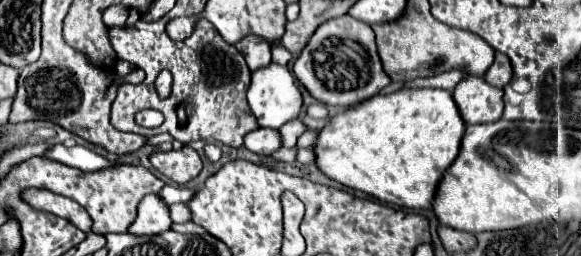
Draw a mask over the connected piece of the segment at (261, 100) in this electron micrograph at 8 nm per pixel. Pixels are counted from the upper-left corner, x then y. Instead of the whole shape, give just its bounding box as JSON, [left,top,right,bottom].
[246,62,303,128]

